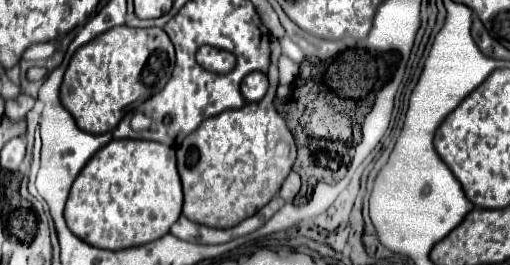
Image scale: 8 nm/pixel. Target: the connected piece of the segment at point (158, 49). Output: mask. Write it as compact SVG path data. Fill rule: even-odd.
M116 26L76 50L64 74L60 100L74 116L78 128L92 134L112 132L126 112L166 86L172 68L174 46L162 28Z

